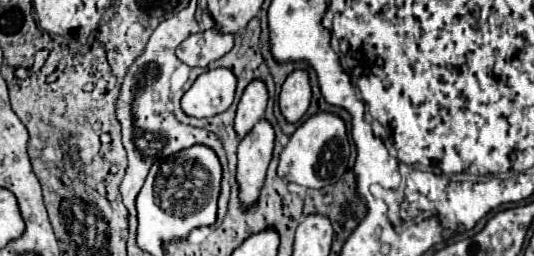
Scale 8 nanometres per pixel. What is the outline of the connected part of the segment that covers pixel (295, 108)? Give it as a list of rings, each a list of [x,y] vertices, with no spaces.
[[[295,69],[293,73],[289,73],[279,93],[281,113],[289,123],[295,123],[305,115],[309,101],[311,101],[309,73],[305,69]]]

